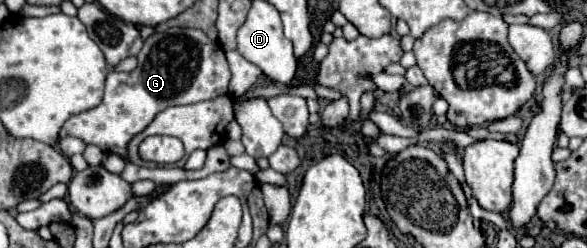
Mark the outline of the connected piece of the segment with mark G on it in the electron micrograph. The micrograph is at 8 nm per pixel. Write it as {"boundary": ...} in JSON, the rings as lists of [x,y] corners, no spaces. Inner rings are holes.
{"boundary":[[[171,27],[165,33],[153,33],[137,53],[137,67],[131,73],[109,71],[103,101],[89,111],[69,117],[59,137],[79,137],[85,143],[97,145],[101,151],[125,157],[129,139],[141,133],[159,111],[171,105],[199,103],[227,95],[229,79],[231,71],[223,49],[201,29]]]}

